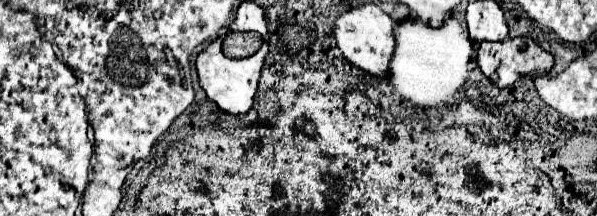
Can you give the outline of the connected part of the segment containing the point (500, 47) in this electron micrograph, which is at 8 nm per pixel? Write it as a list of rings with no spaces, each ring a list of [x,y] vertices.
[[[529,37],[481,43],[477,61],[481,71],[501,89],[513,85],[523,75],[547,73],[553,67],[553,55],[543,51]]]

